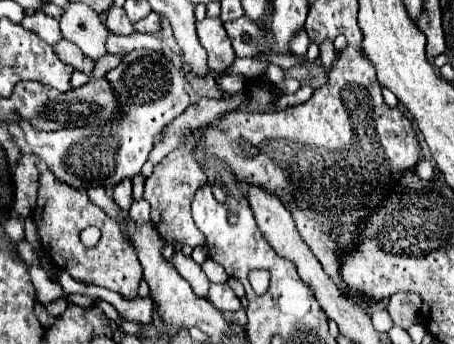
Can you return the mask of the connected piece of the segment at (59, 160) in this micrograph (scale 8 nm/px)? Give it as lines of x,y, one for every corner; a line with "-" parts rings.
134,50
126,54
120,66
110,70
106,78
110,80
122,106
126,108
124,116
116,124
108,124
102,128
32,132
28,121
18,121
32,152
46,162
46,166
56,174
58,180
80,190
98,186
112,188
124,178
136,176
142,164
148,160
148,154
154,146
154,136
190,106
188,82
174,60
164,52

